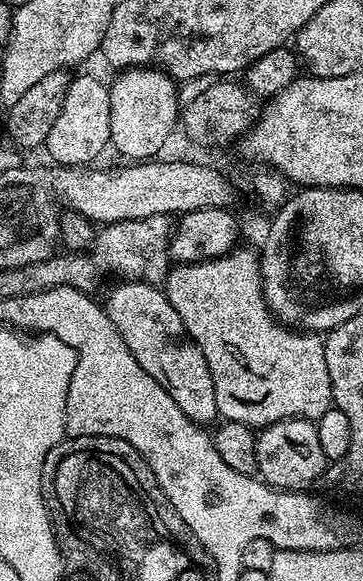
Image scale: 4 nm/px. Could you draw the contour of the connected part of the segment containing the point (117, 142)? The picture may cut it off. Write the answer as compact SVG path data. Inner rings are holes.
M130 67L116 75L115 82L109 86L111 96L110 145L131 162L148 161L158 154L168 142L173 130L176 131L181 111L181 99L177 96L178 85L163 70L156 67Z

